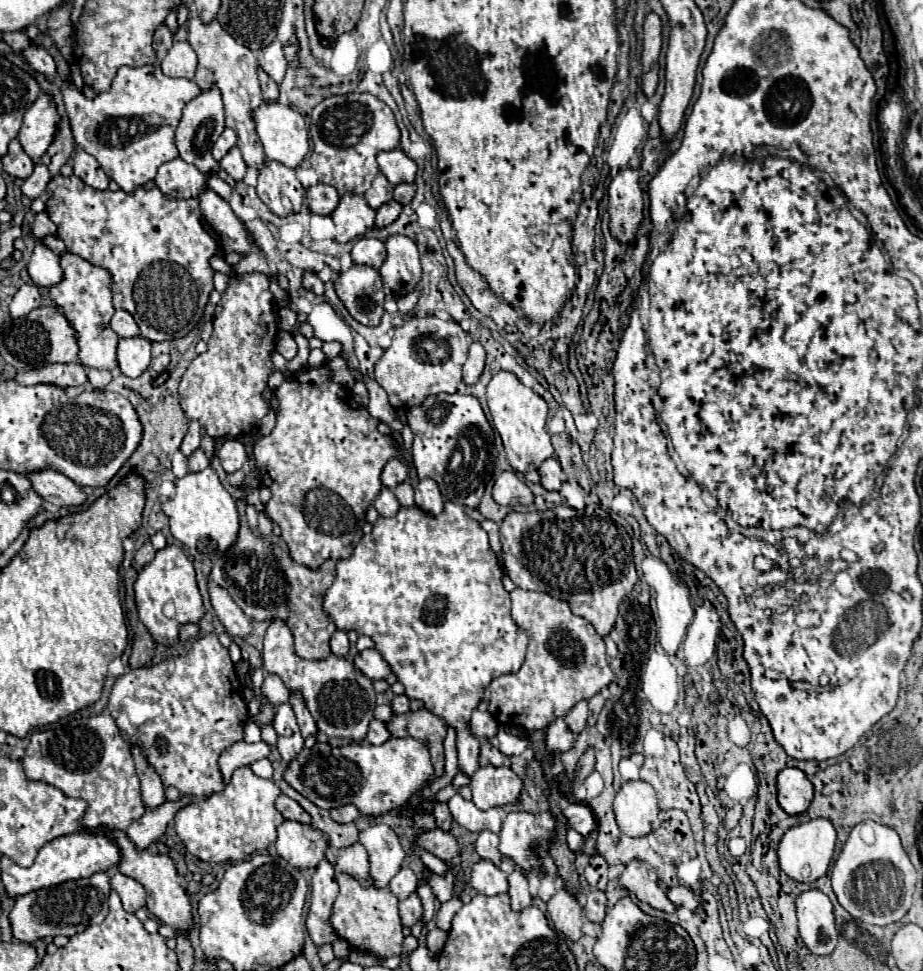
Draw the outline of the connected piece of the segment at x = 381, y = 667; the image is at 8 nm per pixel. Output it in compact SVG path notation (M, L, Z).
M371 648L371 650L363 650L355 656L355 666L365 674L369 676L371 680L381 680L381 678L387 678L391 674L391 668L389 664L383 660L383 656Z

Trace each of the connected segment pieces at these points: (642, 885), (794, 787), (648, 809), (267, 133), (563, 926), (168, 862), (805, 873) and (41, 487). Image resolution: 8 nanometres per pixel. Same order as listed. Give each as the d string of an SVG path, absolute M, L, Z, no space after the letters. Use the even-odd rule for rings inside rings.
M633 860L625 866L625 872L623 872L619 884L623 888L631 890L639 900L651 904L657 910L663 910L663 912L669 912L669 914L677 912L677 906L667 898L667 894L659 886L651 866L641 862L641 860Z
M783 768L777 776L777 788L779 804L791 816L803 814L813 800L813 784L799 768Z
M629 780L621 786L613 804L617 824L627 836L647 836L659 822L657 796L651 784L643 780Z
M267 102L257 108L257 112L253 112L253 118L257 122L257 134L261 136L267 160L277 160L289 168L299 168L305 154L309 152L309 132L303 116L297 110L283 106L281 102Z
M561 888L547 900L547 912L555 924L555 928L569 940L579 940L583 926L583 906L579 900L567 890Z
M109 830L105 832L113 836L121 848L121 864L119 872L137 880L145 892L147 892L147 908L149 912L159 918L163 924L171 926L179 934L187 934L193 928L193 912L191 912L191 902L185 892L185 888L179 884L179 874L175 870L175 864L169 856L163 854L151 854L149 850L135 850L135 846L129 842L129 838L121 830Z
M811 818L803 824L789 828L783 834L783 838L779 842L777 856L779 856L781 870L787 876L791 876L797 882L813 882L827 872L829 862L833 858L833 850L835 850L835 828L833 828L833 824L827 818Z
M33 472L27 474L33 490L47 502L55 506L81 506L87 500L87 494L73 480L63 476L61 472Z

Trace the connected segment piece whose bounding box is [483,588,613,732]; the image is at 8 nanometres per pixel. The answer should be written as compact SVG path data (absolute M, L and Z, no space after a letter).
M515 588L511 592L511 616L529 636L527 658L519 672L495 678L483 698L483 706L505 726L523 726L527 732L543 730L555 718L563 718L573 704L589 700L613 682L613 672L605 656L605 642L593 624L575 616L563 600L545 592Z

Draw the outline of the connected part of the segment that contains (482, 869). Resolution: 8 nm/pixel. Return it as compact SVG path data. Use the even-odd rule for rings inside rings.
M481 858L473 864L471 872L471 886L483 894L483 896L495 896L509 890L507 884L507 872L503 872L499 866L495 866L491 860Z

